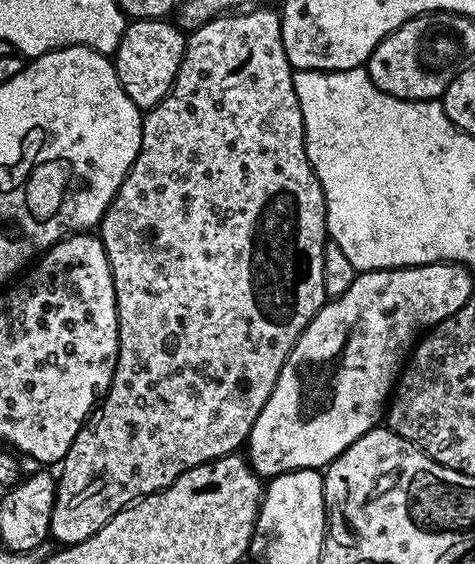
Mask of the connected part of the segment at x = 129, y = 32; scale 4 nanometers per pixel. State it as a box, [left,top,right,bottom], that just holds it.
[113,19,186,109]

